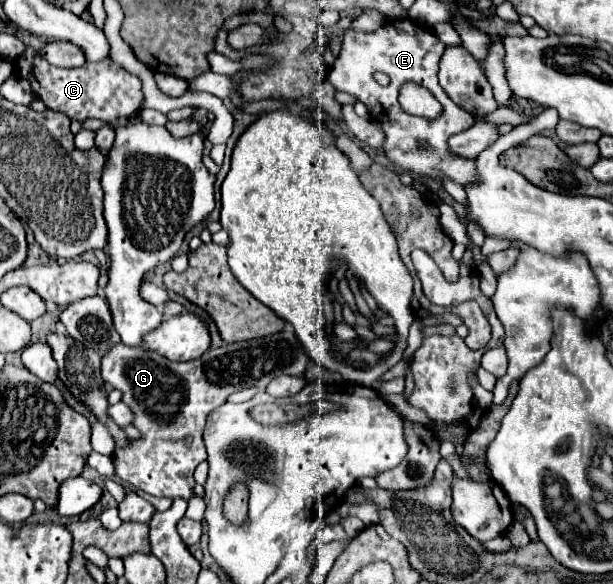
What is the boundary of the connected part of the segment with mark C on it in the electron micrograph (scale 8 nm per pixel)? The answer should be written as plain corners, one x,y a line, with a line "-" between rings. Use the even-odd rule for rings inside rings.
28,49
16,61
22,67
22,75
30,79
34,95
52,111
64,113
70,119
100,119
100,121
114,121
118,117
126,117
136,113
142,103
142,81
128,73
124,67
114,63
112,59
104,59
102,63
84,63
82,67
62,69
50,65
44,57
40,57
34,49

